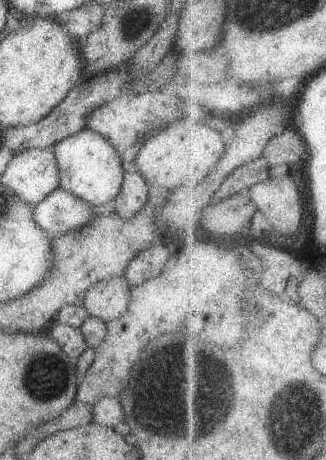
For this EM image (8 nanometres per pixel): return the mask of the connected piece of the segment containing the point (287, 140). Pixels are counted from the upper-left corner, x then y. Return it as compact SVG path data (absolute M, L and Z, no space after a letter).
M295 128L285 129L280 135L275 135L266 150L265 156L269 158L273 168L310 160L308 142L304 134Z

